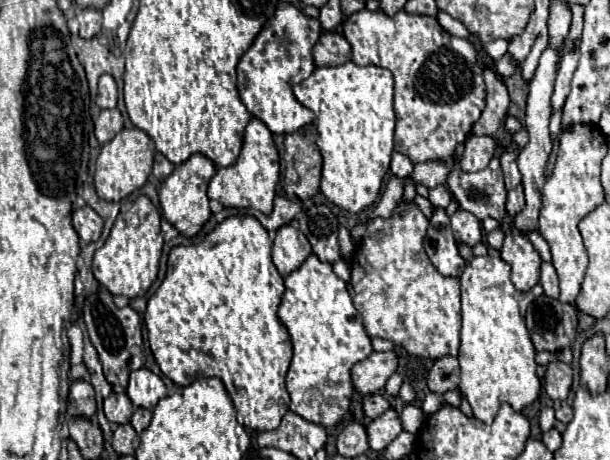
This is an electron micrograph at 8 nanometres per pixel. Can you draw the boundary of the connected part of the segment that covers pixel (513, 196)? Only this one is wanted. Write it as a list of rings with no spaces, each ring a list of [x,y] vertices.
[[[516,186],[512,190],[508,190],[508,202],[506,202],[506,212],[510,218],[514,218],[524,206],[524,190],[522,186]]]

